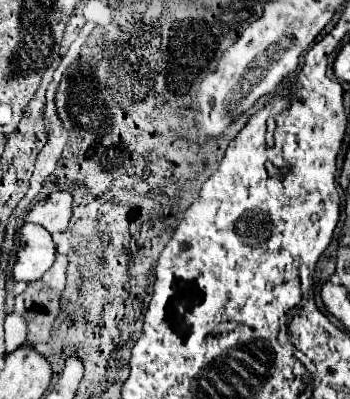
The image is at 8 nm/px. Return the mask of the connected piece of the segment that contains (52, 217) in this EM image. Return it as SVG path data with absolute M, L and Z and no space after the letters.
M59 190L37 202L25 216L25 222L45 226L51 234L63 232L73 216L73 196L69 190Z

